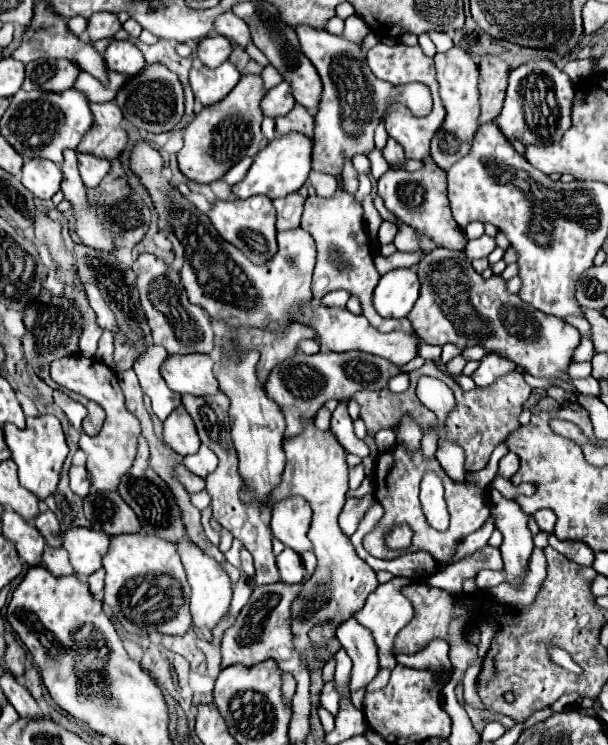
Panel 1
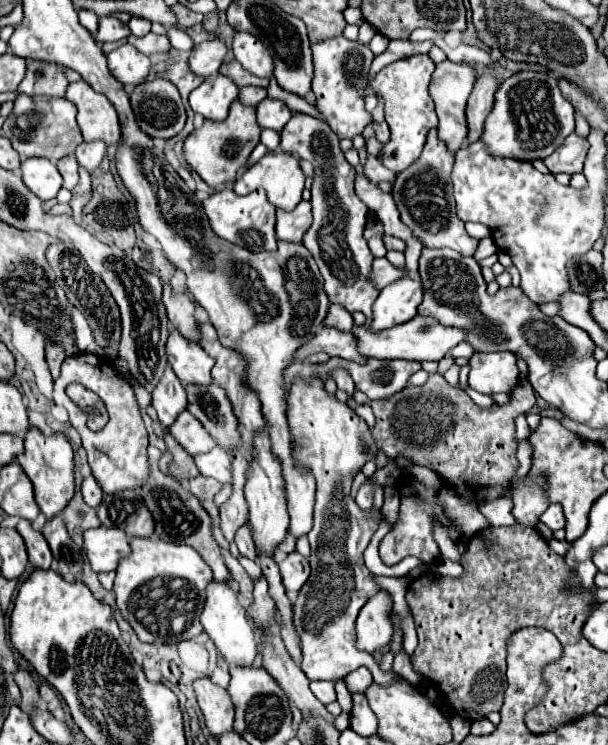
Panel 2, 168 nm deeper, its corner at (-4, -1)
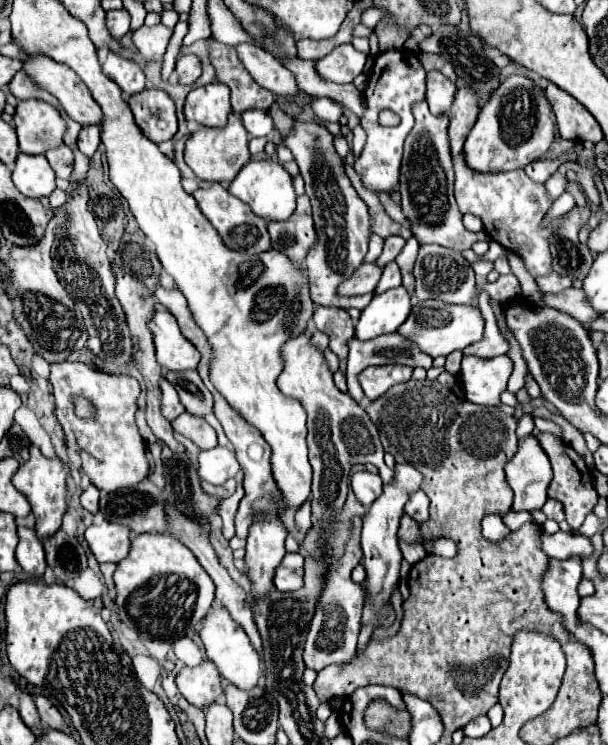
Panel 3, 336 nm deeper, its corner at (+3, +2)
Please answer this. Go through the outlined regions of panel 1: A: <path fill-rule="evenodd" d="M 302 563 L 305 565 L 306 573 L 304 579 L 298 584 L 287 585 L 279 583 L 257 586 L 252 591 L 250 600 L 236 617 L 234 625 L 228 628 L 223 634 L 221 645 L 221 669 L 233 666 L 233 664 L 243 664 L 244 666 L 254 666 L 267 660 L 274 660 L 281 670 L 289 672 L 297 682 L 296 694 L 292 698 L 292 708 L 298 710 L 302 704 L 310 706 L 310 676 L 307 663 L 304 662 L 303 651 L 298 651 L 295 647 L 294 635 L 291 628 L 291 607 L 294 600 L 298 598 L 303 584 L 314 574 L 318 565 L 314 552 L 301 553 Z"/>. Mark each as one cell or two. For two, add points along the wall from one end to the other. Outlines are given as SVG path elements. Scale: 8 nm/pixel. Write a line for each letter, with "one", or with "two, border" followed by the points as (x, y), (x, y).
A: one

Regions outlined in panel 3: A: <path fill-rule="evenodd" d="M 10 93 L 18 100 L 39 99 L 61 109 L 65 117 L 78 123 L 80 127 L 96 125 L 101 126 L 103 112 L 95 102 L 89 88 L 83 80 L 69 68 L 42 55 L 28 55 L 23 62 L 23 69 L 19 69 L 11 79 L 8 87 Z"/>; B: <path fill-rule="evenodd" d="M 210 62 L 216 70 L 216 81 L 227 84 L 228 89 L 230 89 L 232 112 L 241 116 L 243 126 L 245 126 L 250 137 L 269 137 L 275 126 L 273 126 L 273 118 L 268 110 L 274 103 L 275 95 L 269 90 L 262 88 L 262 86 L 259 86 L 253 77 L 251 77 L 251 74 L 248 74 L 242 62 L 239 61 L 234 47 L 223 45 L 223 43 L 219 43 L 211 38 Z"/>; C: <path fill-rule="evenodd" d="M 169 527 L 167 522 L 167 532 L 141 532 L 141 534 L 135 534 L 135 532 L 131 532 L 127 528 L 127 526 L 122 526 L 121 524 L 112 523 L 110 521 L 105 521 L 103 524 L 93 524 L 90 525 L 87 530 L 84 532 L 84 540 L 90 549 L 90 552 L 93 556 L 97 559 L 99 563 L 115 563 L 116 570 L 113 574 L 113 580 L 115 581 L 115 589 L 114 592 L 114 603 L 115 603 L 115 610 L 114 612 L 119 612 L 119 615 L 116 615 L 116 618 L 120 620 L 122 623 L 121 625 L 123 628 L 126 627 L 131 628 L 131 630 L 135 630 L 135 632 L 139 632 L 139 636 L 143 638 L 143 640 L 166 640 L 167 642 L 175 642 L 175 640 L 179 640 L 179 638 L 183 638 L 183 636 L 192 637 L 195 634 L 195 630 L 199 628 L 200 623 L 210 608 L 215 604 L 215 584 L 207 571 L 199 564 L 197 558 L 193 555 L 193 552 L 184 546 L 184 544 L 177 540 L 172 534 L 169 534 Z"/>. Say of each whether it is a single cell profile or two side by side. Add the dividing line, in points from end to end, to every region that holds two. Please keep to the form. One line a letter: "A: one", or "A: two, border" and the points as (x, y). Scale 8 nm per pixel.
A: two, border (24, 68), (26, 73), (38, 85), (46, 89), (54, 97), (61, 108)
B: two, border (267, 110), (250, 108), (240, 115)
C: two, border (131, 532), (128, 535), (128, 553), (115, 564)

